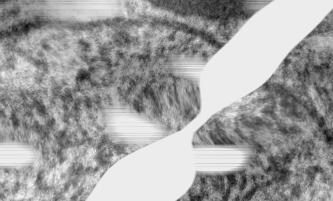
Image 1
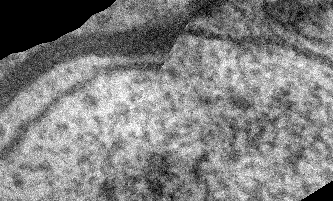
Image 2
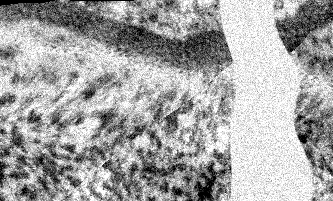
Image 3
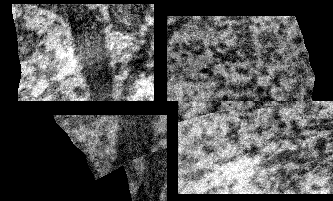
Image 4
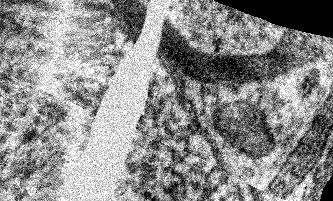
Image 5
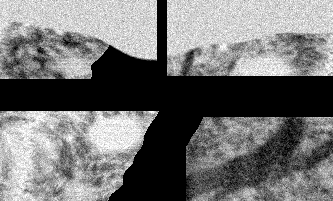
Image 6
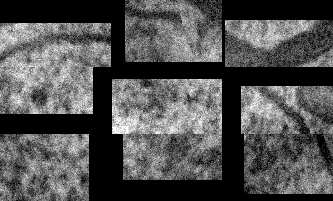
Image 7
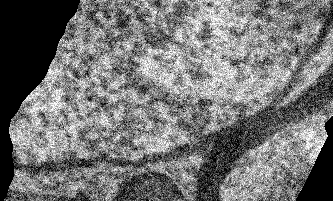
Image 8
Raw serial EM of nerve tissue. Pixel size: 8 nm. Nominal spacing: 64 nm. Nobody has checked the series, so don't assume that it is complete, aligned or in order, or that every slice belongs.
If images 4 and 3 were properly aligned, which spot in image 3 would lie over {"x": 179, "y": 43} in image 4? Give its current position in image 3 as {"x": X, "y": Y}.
{"x": 317, "y": 105}

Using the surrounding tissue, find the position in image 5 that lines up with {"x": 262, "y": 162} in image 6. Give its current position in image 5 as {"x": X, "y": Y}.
{"x": 172, "y": 48}

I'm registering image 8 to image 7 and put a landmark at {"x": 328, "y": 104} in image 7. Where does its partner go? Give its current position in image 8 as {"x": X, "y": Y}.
{"x": 140, "y": 197}

